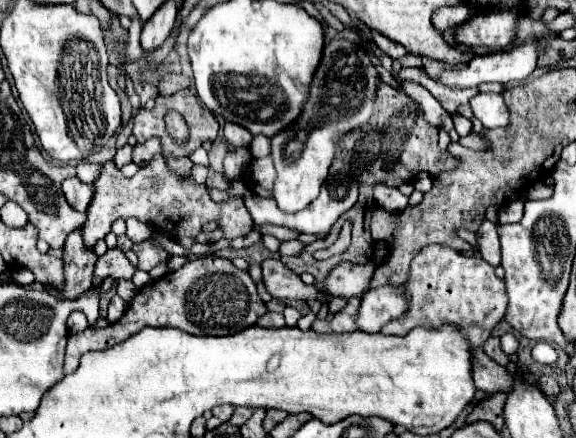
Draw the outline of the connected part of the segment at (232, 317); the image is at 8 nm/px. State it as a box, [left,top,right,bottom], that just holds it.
[64,258,266,372]

